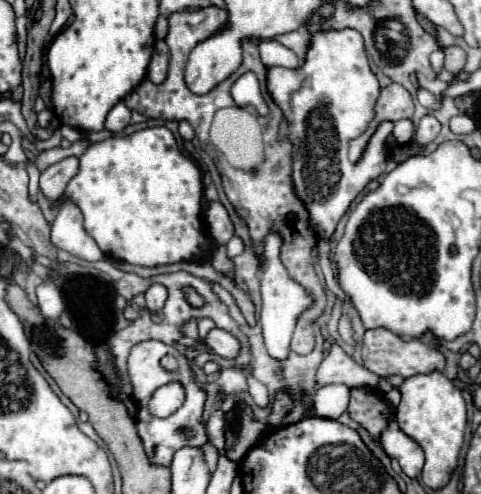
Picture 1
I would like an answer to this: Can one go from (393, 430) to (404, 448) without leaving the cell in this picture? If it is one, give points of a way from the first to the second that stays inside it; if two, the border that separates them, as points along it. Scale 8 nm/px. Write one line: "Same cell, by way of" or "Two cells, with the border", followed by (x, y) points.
Same cell, by way of (400, 438)

